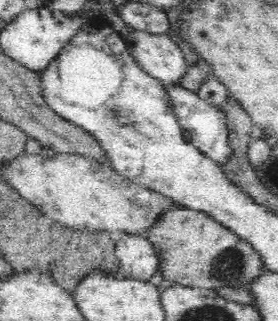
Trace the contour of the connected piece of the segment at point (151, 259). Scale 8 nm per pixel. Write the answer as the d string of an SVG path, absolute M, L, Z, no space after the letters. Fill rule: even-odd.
M121 234L115 238L120 274L124 278L149 282L160 269L159 256L148 237Z

